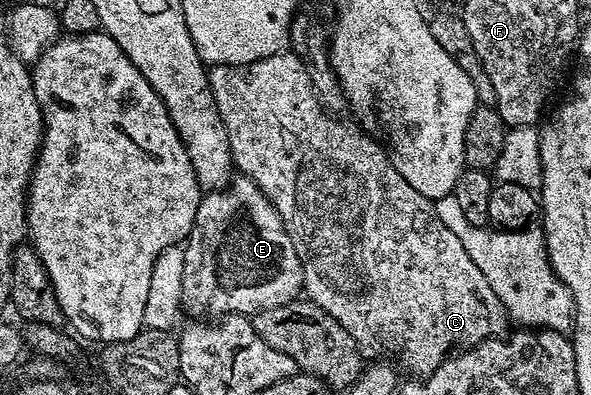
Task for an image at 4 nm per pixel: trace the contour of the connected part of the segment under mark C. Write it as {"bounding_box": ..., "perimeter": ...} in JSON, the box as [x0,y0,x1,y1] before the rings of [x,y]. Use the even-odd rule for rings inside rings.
{"bounding_box":[210,53,508,377],"perimeter":[[[279,53],[261,59],[255,63],[249,63],[243,67],[216,67],[211,66],[210,92],[214,95],[214,104],[222,118],[222,124],[226,130],[226,136],[230,142],[230,158],[233,166],[238,167],[243,176],[250,178],[256,186],[266,194],[266,200],[274,206],[274,211],[280,217],[284,229],[290,238],[290,245],[296,249],[296,253],[302,262],[302,287],[308,294],[309,302],[314,303],[324,313],[328,313],[339,325],[350,334],[355,341],[361,340],[361,335],[371,335],[382,347],[398,354],[398,359],[411,371],[411,376],[425,377],[431,375],[447,358],[451,349],[469,349],[477,343],[483,343],[485,339],[502,337],[507,334],[508,312],[506,306],[498,300],[496,293],[488,285],[484,273],[476,269],[476,265],[468,257],[464,245],[460,245],[460,239],[456,237],[438,219],[434,212],[434,203],[426,199],[400,173],[390,164],[389,154],[381,146],[373,143],[369,134],[363,133],[357,126],[349,127],[341,123],[338,117],[327,113],[322,103],[315,94],[314,87],[310,83],[309,75],[303,62],[293,53]]]}

